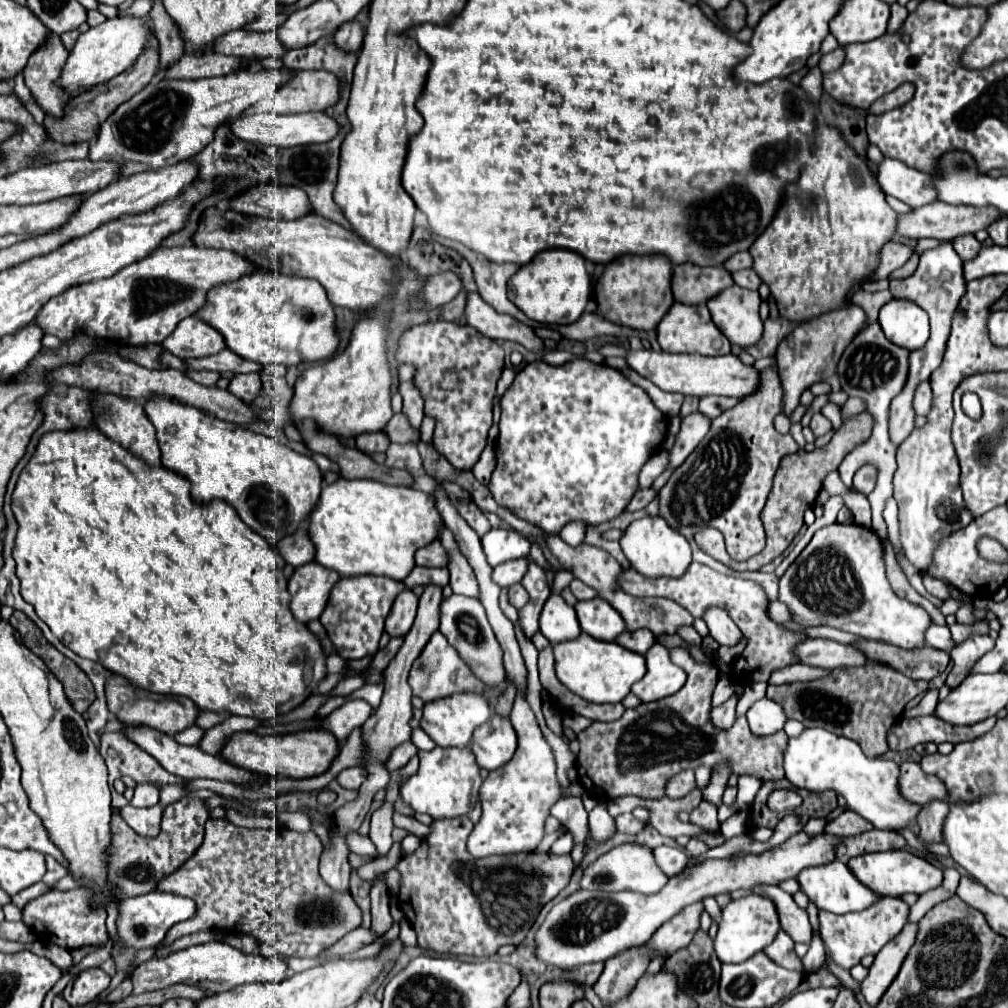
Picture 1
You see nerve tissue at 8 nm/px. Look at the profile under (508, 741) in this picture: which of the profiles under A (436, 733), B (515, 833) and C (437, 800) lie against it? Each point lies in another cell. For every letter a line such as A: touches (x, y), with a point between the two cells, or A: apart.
A: touches (480, 726)
B: touches (516, 749)
C: touches (475, 757)

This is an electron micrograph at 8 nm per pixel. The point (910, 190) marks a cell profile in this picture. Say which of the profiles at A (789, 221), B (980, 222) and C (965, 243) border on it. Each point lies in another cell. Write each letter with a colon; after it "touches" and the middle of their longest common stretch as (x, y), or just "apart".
A: touches (879, 185)
B: touches (924, 204)
C: apart

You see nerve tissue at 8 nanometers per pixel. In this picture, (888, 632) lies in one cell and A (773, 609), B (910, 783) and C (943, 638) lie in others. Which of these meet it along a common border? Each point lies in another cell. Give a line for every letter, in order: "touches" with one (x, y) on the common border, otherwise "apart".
A: touches (786, 608)
B: apart
C: touches (924, 633)

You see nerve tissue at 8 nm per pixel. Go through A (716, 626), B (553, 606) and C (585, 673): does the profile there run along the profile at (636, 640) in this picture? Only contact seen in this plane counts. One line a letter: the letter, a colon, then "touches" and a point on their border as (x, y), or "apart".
A: apart
B: apart
C: touches (628, 649)

